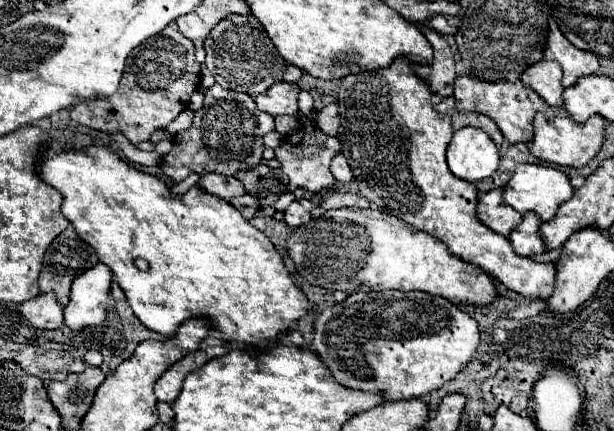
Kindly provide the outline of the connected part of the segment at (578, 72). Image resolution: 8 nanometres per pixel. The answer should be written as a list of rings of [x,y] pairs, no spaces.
[[[550,22],[546,44],[544,44],[544,58],[554,60],[562,66],[562,84],[564,88],[572,86],[580,76],[594,74],[598,70],[598,58],[594,52],[584,52],[580,48],[572,48],[568,40],[562,36],[558,26]]]

